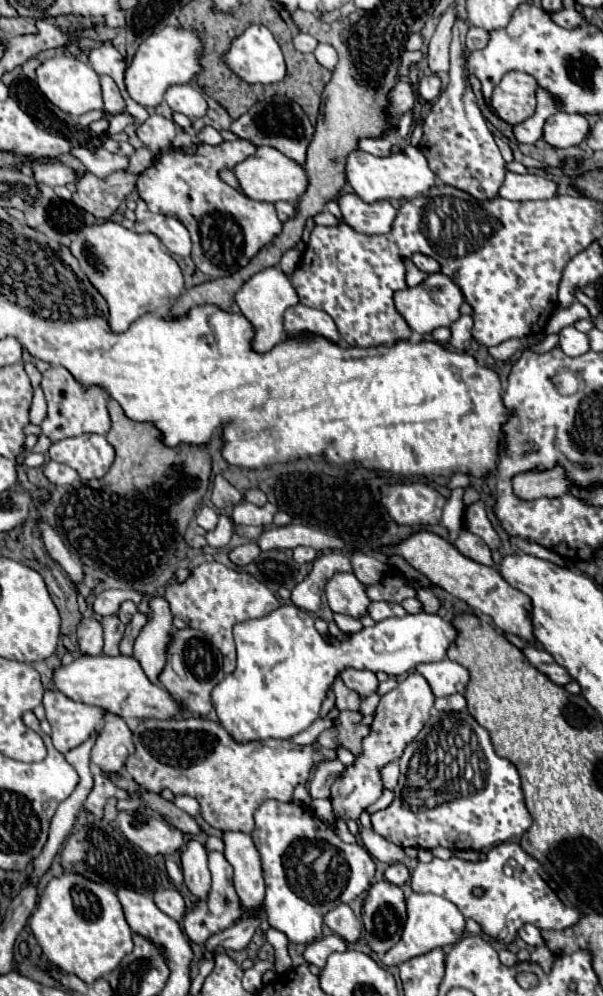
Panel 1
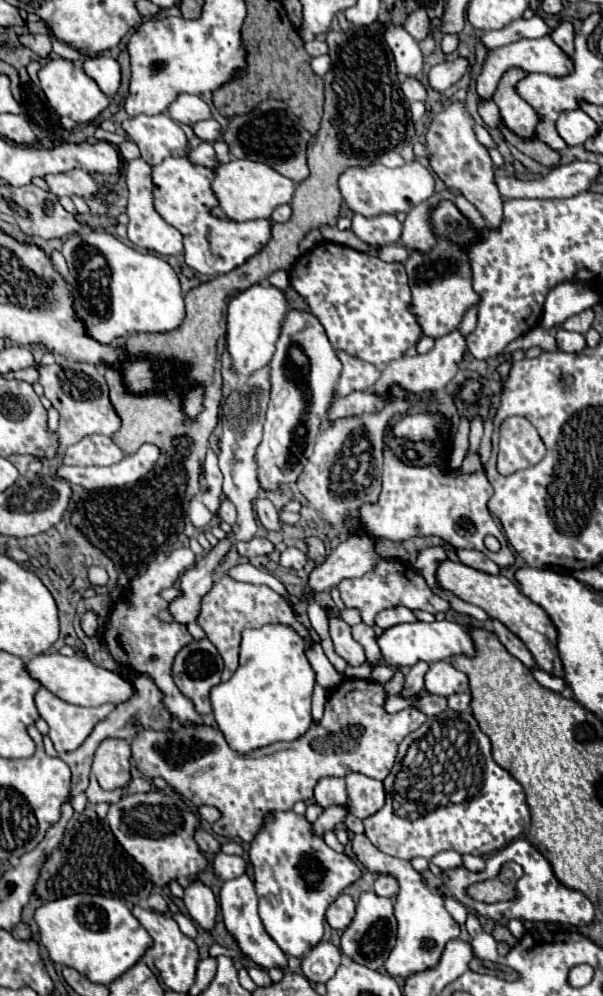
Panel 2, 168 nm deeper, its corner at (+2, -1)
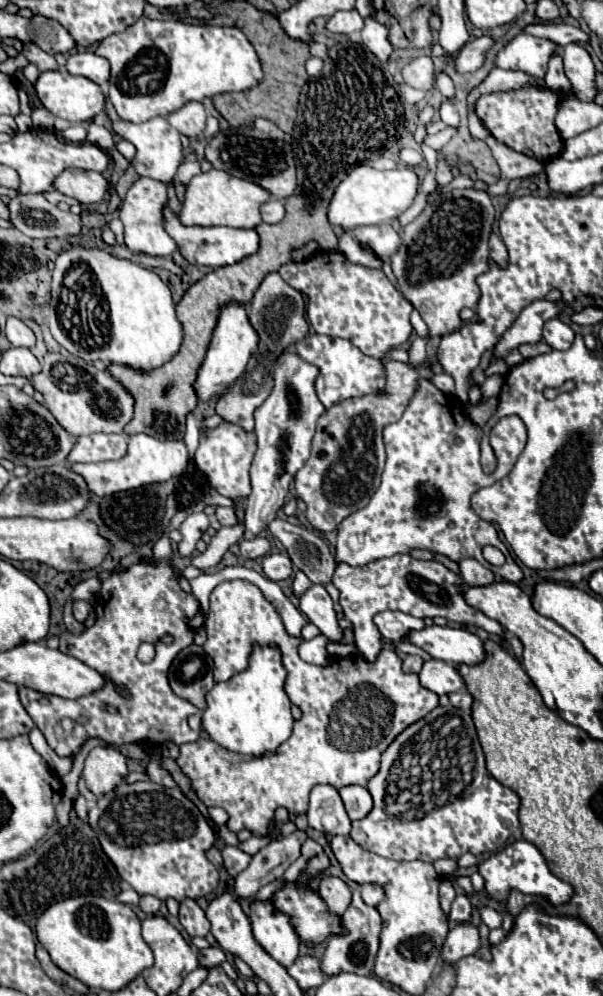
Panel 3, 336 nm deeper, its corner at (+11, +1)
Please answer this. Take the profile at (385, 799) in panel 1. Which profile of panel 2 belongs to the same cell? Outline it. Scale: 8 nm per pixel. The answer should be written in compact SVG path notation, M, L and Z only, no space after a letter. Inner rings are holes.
M360 773L346 775L346 789L350 799L350 811L358 819L366 819L382 809L384 805L384 785L382 781L370 779Z

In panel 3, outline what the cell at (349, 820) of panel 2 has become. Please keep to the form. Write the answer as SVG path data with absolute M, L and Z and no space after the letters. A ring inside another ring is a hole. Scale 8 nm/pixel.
M315 785L311 789L307 817L309 825L325 835L349 835L351 831L351 821L343 801L337 789L329 785Z

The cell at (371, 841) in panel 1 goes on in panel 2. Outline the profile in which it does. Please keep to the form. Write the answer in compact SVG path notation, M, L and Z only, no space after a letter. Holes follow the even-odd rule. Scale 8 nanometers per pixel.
M354 835L352 837L352 851L354 851L356 859L370 873L390 875L400 885L398 897L394 899L394 915L398 919L398 933L396 933L398 941L396 941L396 947L392 949L390 957L384 963L384 969L388 971L388 975L406 979L406 977L410 977L414 973L436 967L436 963L440 961L440 955L444 951L444 945L450 939L458 939L458 935L460 935L460 927L450 917L450 913L446 911L444 899L436 893L434 887L424 883L424 877L418 871L414 871L410 861L402 861L402 859L396 859L396 857L390 857L390 855L378 851L368 841L366 835Z

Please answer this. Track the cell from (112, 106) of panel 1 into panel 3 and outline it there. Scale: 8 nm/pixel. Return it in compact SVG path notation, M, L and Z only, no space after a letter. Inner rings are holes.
M91 51L71 55L67 59L67 71L71 75L87 77L101 87L105 87L109 81L109 61L97 53L91 53Z

